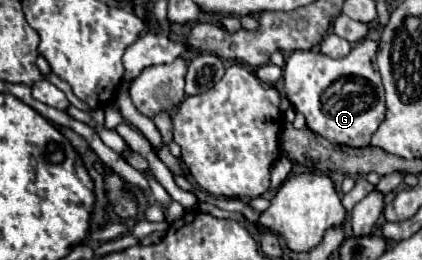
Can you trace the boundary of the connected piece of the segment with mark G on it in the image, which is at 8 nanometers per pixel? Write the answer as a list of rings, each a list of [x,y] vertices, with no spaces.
[[[361,40],[345,58],[333,60],[317,50],[293,52],[283,68],[283,94],[301,112],[307,126],[329,142],[365,148],[385,118],[385,92],[379,72],[373,68],[377,42]]]

